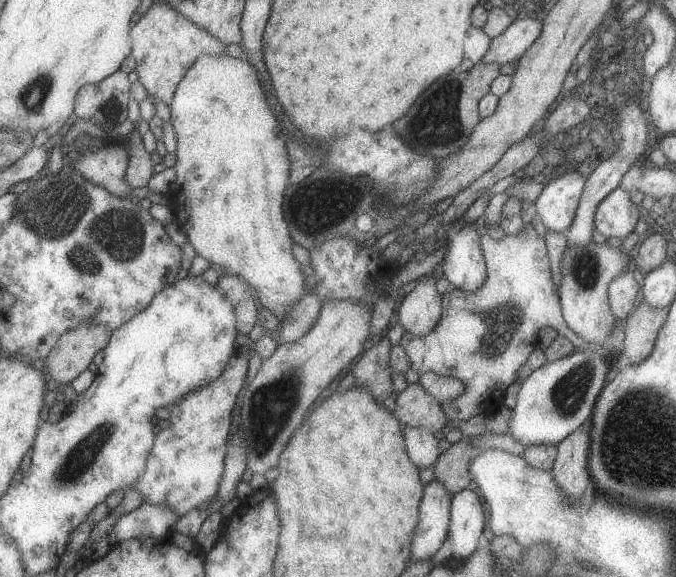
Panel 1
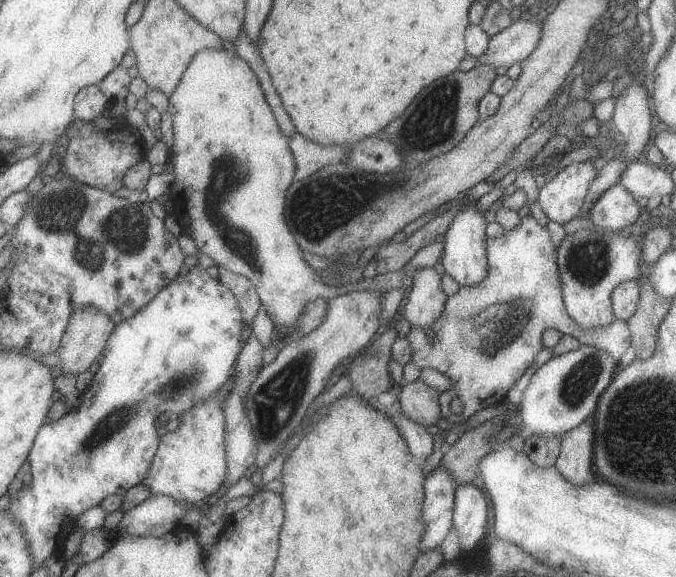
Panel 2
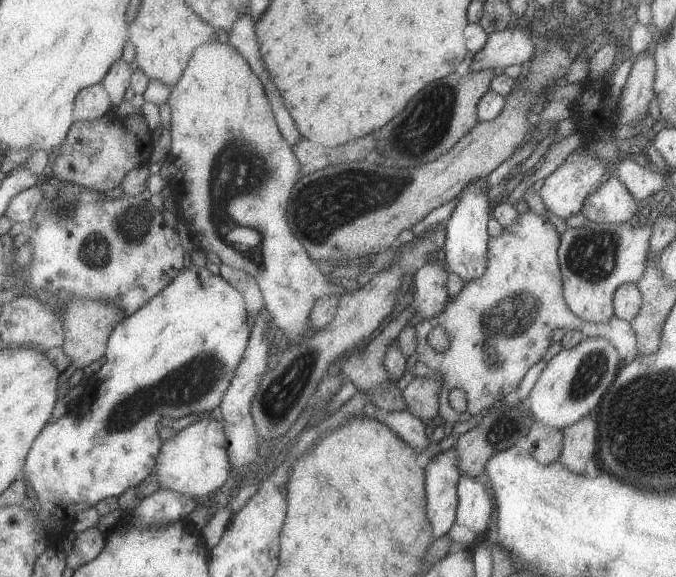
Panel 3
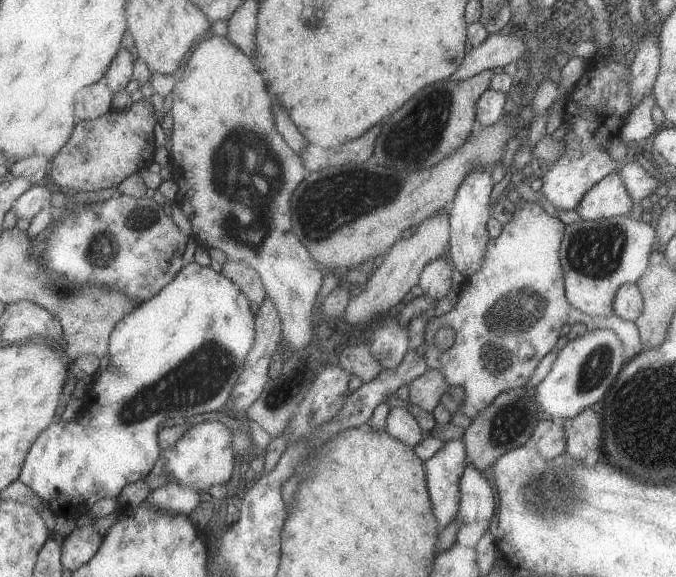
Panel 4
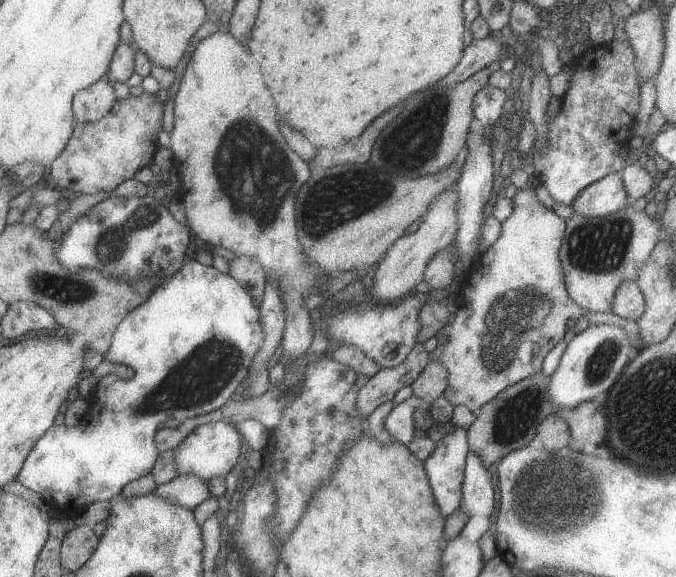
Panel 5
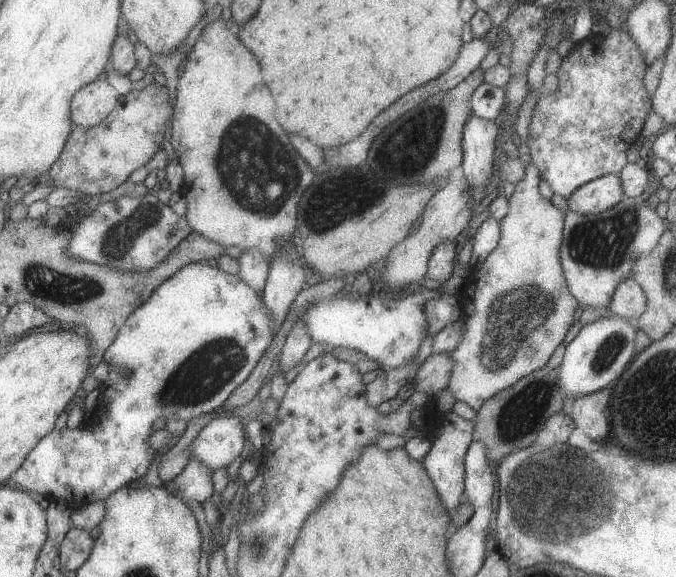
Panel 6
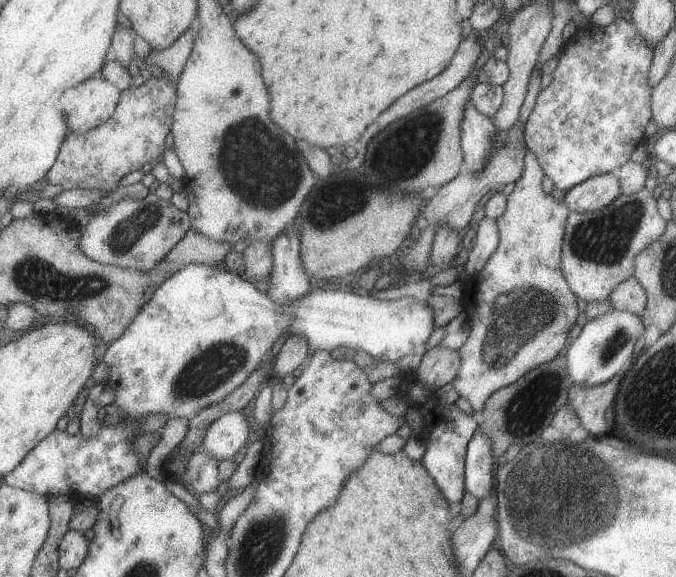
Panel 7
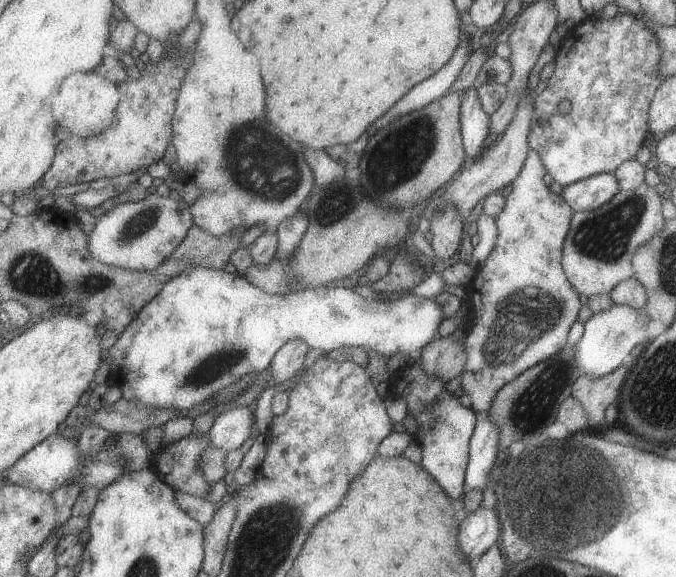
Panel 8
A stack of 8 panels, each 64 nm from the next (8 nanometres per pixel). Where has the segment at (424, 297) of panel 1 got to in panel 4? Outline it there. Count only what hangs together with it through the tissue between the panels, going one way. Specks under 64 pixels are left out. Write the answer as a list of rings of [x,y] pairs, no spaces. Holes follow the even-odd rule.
[[[445,256],[430,261],[420,273],[418,286],[420,293],[430,296],[434,302],[439,302],[450,292],[452,285],[453,264]]]

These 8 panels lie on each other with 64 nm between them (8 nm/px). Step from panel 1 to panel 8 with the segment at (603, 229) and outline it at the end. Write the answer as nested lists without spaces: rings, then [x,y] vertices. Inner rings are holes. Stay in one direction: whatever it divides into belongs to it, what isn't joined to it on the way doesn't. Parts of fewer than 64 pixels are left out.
[[[597,173],[562,188],[561,196],[573,212],[597,209],[621,190],[614,173]]]

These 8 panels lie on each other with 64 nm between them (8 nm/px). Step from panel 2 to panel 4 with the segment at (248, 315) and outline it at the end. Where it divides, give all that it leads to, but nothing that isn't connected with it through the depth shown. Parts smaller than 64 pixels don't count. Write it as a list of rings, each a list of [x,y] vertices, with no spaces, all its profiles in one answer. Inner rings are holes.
[[[227,260],[223,264],[221,273],[240,286],[240,290],[248,297],[254,309],[257,310],[266,299],[264,284],[258,272],[250,264]]]

